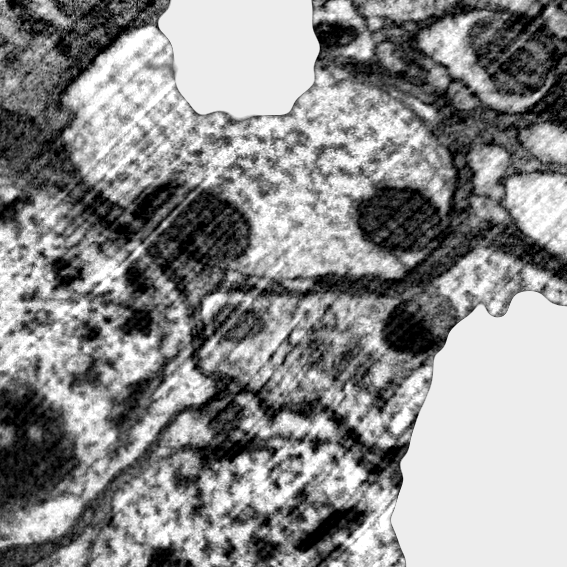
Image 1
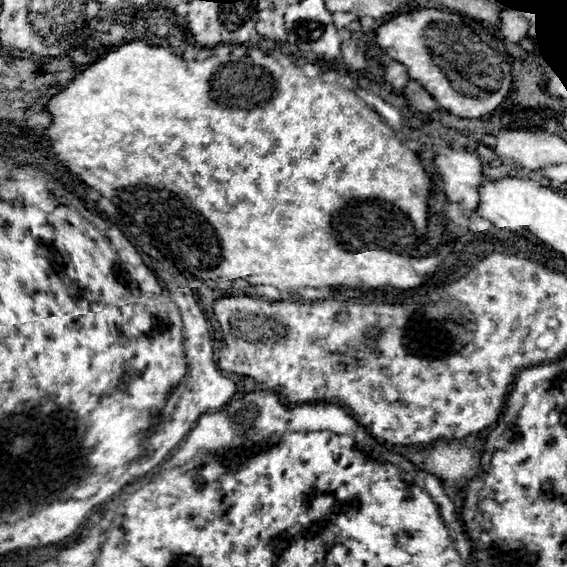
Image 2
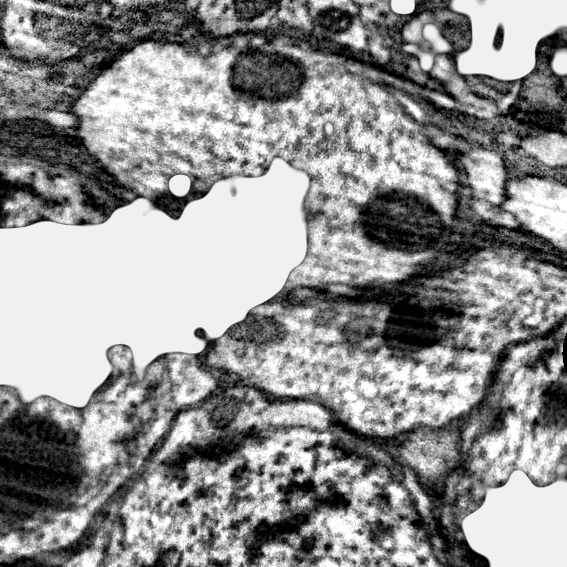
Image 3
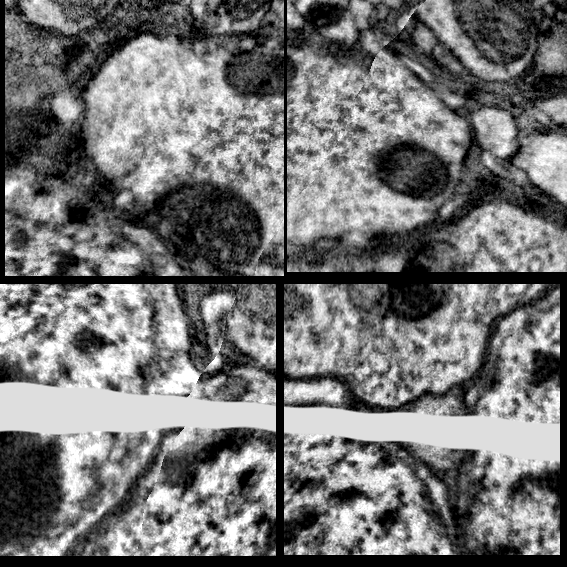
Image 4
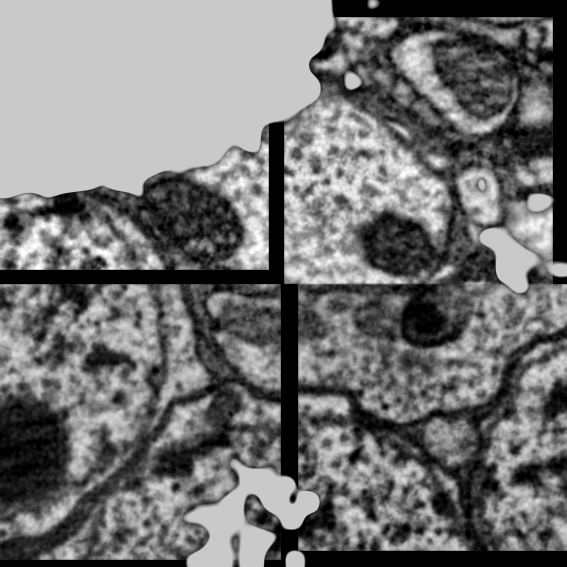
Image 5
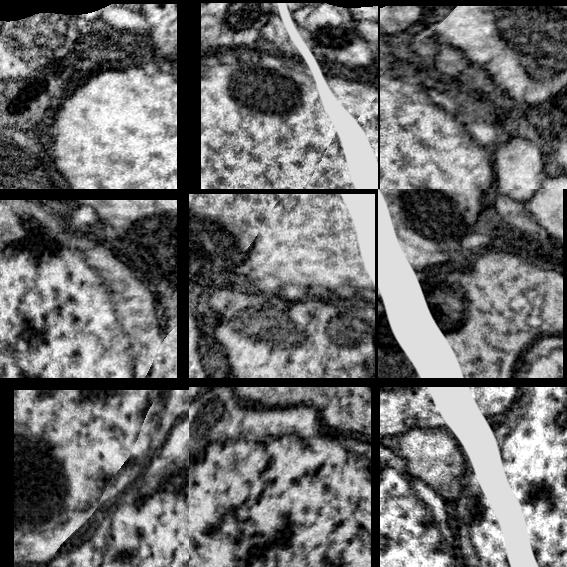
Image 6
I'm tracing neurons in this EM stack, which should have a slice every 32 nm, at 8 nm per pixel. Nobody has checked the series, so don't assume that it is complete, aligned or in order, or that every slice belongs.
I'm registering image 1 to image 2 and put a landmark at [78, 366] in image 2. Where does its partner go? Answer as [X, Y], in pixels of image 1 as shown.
[43, 354]

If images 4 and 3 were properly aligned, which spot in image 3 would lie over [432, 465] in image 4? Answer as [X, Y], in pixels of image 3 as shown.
[421, 475]

